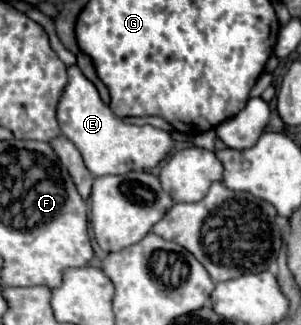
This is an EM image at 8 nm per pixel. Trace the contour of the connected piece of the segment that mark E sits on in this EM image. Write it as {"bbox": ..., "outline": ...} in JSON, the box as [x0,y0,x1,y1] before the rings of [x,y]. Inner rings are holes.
{"bbox":[58,65,174,177],"outline":[[[78,65],[68,67],[68,87],[64,89],[64,95],[58,103],[58,123],[62,135],[76,145],[94,177],[130,173],[134,169],[150,171],[174,147],[168,131],[156,129],[152,125],[132,125],[118,119],[110,107],[102,103],[96,87],[82,75]]]}

